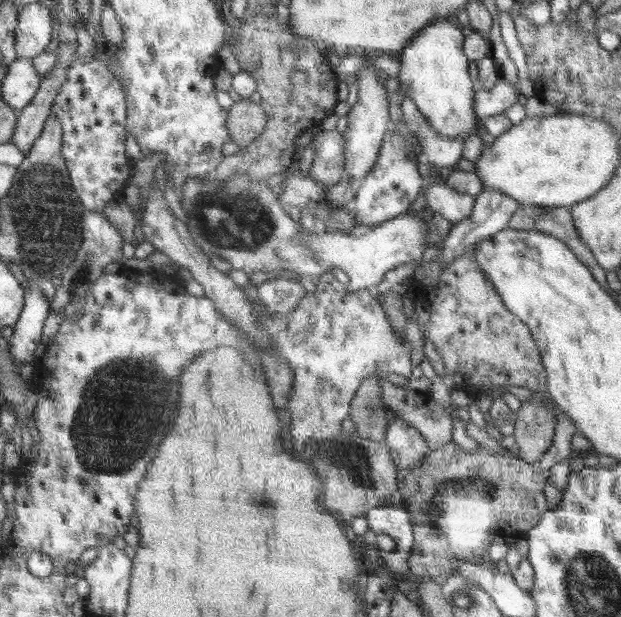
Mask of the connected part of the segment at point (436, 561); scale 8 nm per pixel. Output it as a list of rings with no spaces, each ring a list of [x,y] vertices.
[[[560,412],[555,424],[555,434],[551,446],[543,453],[541,460],[529,463],[519,455],[517,449],[491,452],[479,446],[475,453],[466,451],[455,442],[430,452],[424,462],[412,469],[398,469],[398,498],[400,503],[411,513],[413,528],[417,528],[419,536],[416,546],[412,548],[408,564],[411,577],[432,581],[442,587],[445,582],[458,572],[458,561],[479,565],[489,556],[489,548],[493,548],[493,540],[505,540],[517,544],[543,518],[547,512],[547,500],[543,496],[543,488],[547,484],[549,468],[556,463],[574,459],[575,451],[571,447],[571,438],[578,428],[575,421]]]

